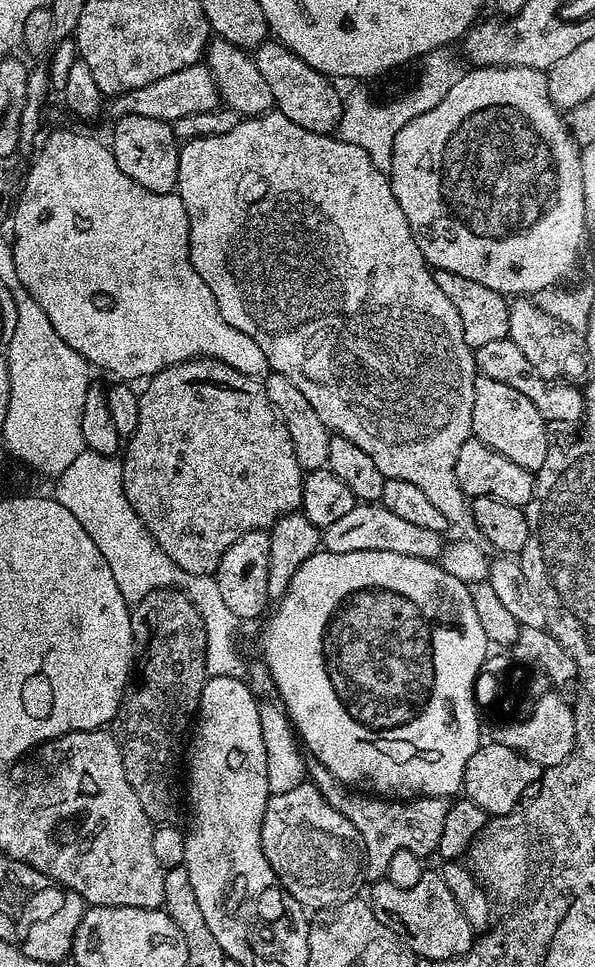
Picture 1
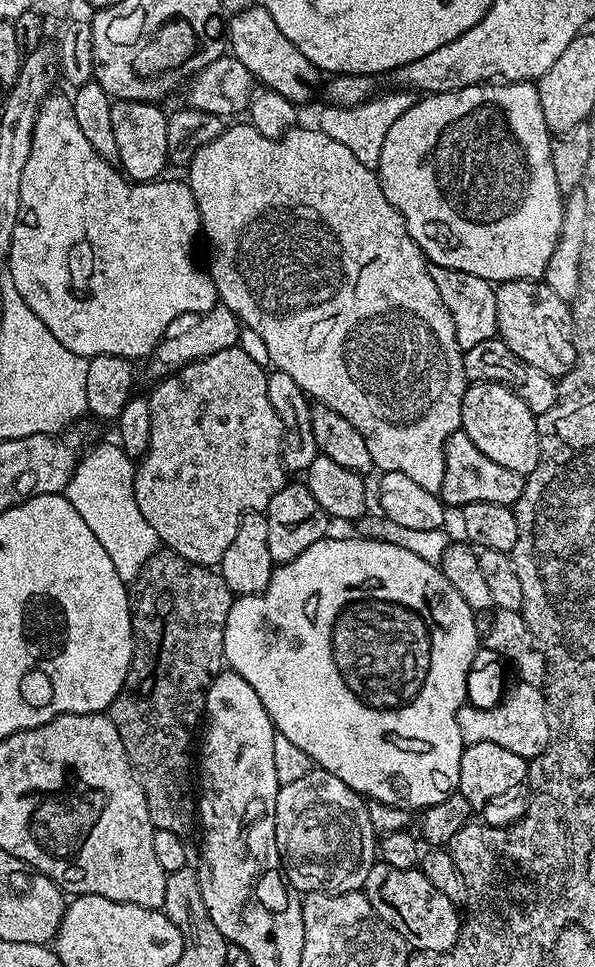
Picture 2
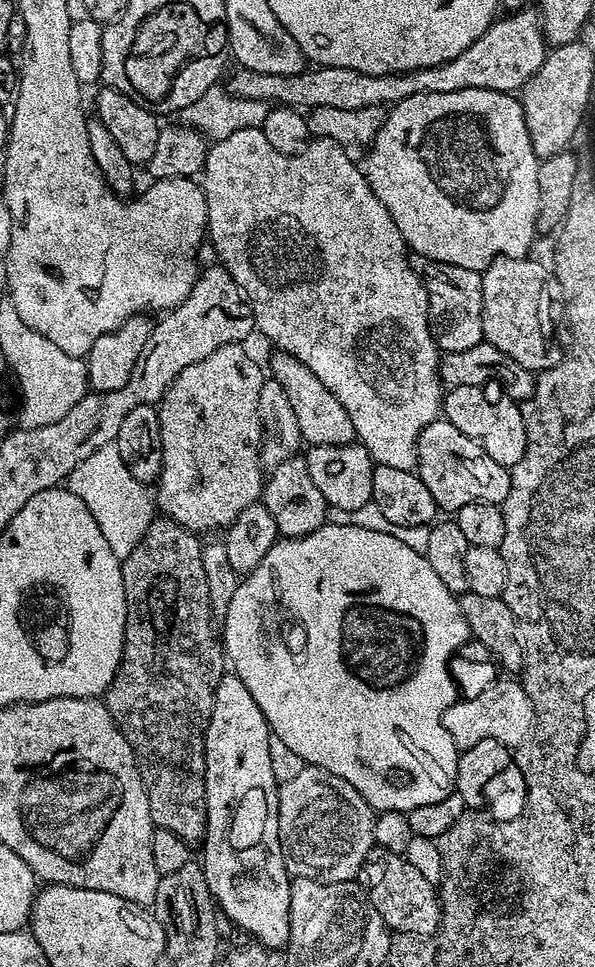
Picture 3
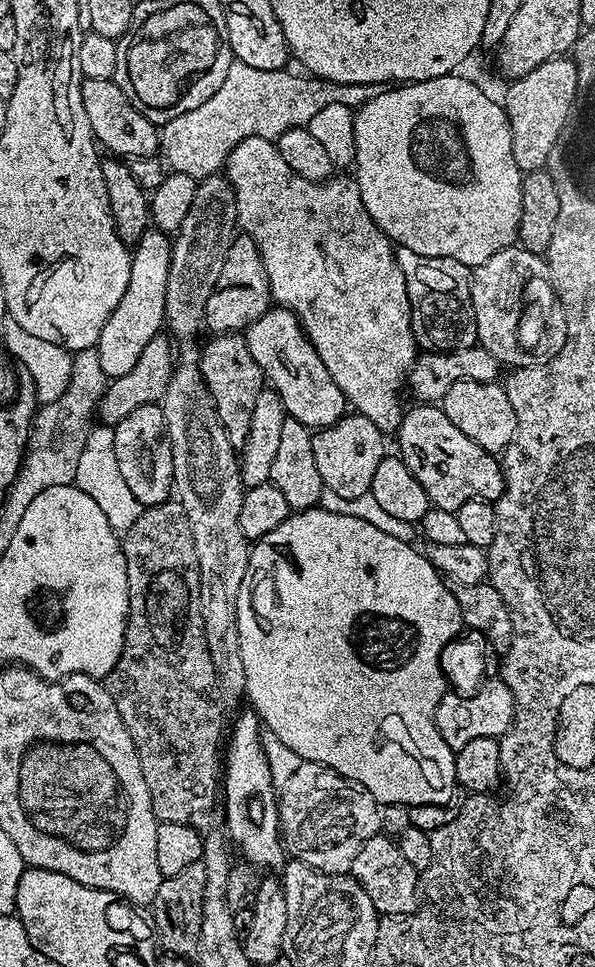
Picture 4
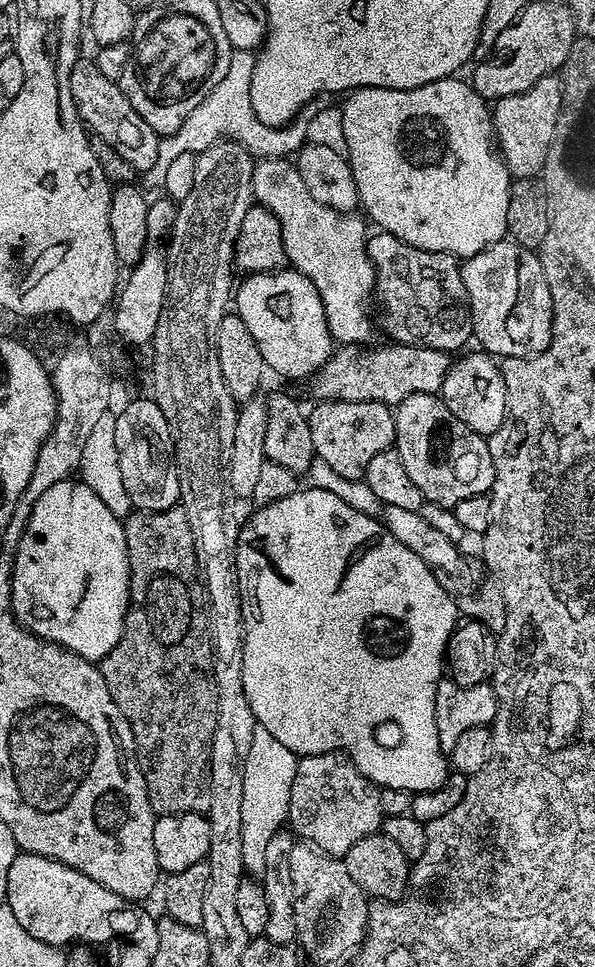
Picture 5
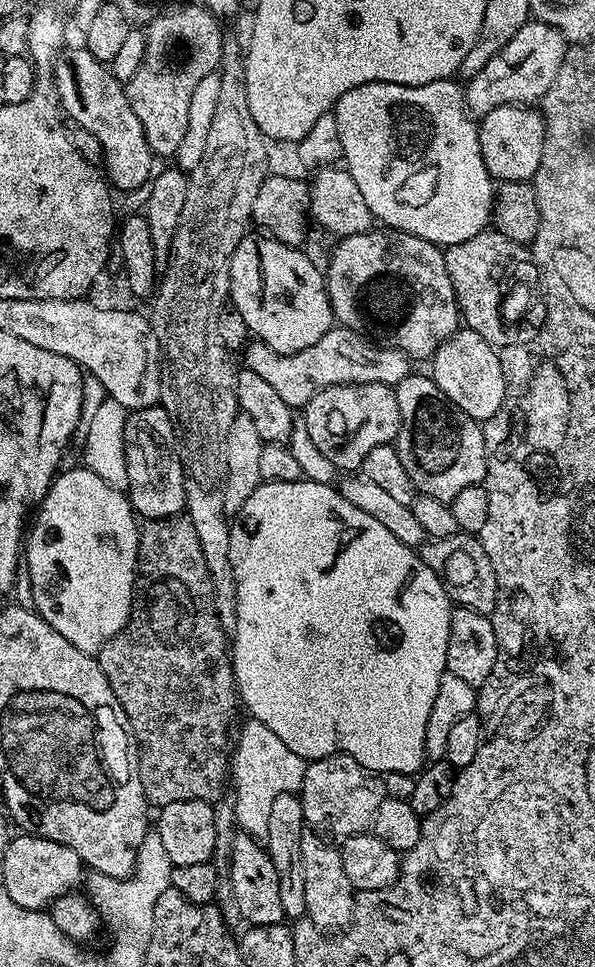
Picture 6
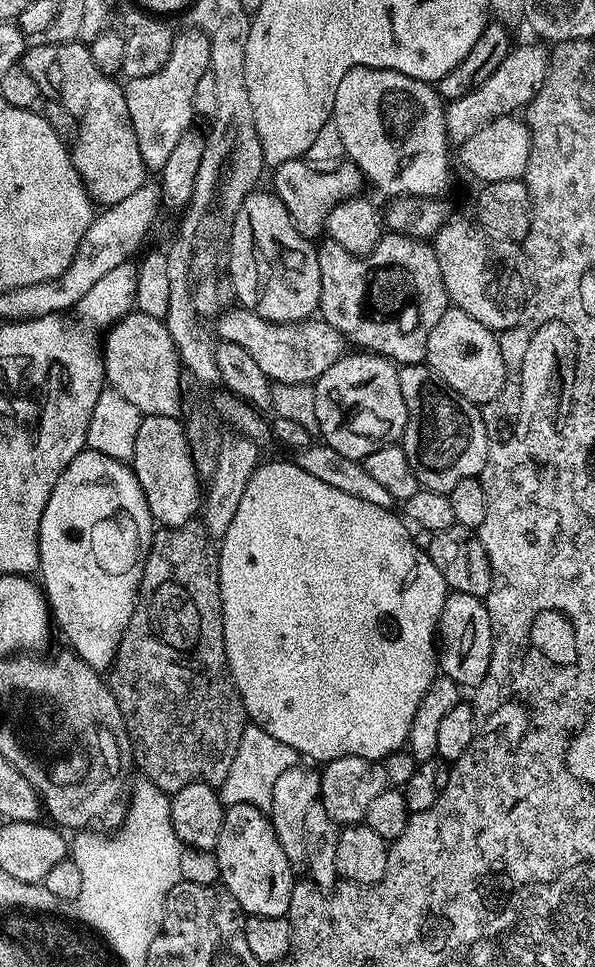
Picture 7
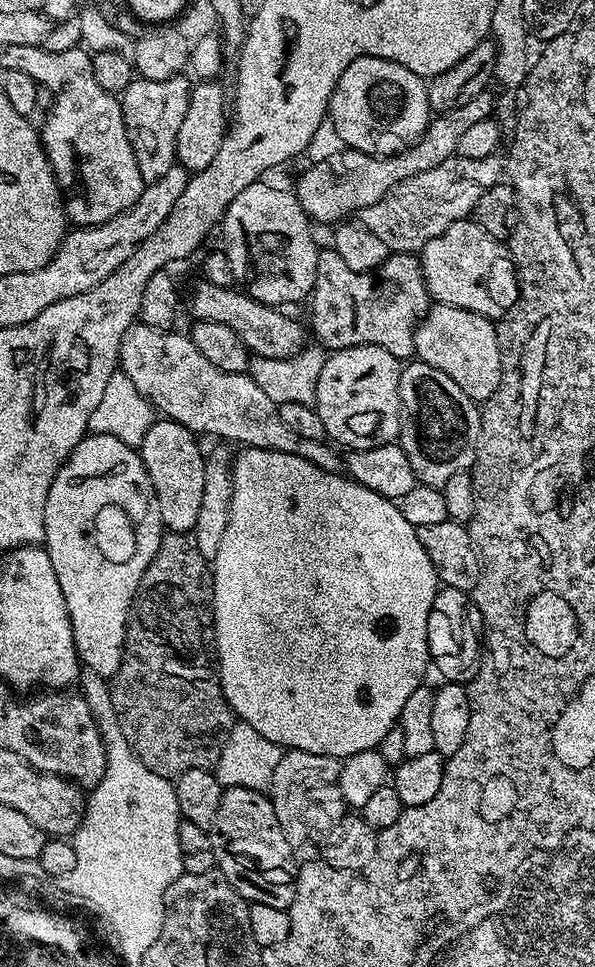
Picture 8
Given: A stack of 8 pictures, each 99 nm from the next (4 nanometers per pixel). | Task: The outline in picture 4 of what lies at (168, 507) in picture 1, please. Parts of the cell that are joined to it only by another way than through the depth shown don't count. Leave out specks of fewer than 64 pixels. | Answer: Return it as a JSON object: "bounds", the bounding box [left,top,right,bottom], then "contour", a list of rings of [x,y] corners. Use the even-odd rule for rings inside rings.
{"bounds":[200,334,266,446],"contour":[[[216,334],[200,353],[200,373],[212,401],[216,403],[218,418],[233,446],[242,446],[250,434],[250,418],[254,414],[254,402],[266,387],[264,372],[254,362],[248,349],[248,341],[240,334]]]}

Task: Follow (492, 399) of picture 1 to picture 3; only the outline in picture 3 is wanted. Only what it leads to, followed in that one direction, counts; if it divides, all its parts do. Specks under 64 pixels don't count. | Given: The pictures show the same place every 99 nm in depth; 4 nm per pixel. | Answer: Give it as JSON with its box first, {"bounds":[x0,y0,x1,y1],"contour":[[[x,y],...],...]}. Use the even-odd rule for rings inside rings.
{"bounds":[442,386,528,469],"contour":[[[458,386],[448,388],[444,397],[442,409],[443,419],[448,420],[466,438],[474,438],[494,462],[498,462],[503,468],[511,469],[524,456],[524,451],[528,448],[528,439],[524,429],[524,413],[521,405],[517,401],[501,398],[501,400],[491,400],[487,396],[485,389],[481,386]]]}

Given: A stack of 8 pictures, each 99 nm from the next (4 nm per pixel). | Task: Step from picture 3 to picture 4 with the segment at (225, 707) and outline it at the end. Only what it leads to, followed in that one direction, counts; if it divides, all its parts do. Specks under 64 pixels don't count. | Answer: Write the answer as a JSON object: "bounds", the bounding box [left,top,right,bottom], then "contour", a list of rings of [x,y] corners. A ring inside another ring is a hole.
{"bounds":[222,710,286,870],"contour":[[[245,710],[233,724],[231,721],[226,747],[222,752],[223,827],[231,847],[235,851],[237,848],[249,860],[245,860],[249,865],[257,869],[276,870],[285,863],[286,853],[280,835],[278,788],[272,783],[270,768],[266,766],[266,756],[260,741],[261,731],[260,718],[251,710]]]}

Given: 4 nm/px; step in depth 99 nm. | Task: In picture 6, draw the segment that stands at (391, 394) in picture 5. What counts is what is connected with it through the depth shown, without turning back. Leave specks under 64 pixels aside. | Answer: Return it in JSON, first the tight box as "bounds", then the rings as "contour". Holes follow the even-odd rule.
{"bounds":[246,326,410,410],"contour":[[[333,326],[314,346],[301,352],[279,356],[261,340],[253,339],[247,345],[246,367],[254,370],[294,410],[304,405],[322,390],[335,384],[386,384],[395,386],[410,375],[410,358],[402,350],[388,348],[375,340],[343,326]]]}

